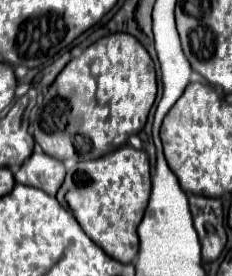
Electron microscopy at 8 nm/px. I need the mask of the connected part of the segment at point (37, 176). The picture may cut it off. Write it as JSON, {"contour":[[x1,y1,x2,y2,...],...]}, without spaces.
{"contour":[[32,153,16,171,16,183,38,187,48,195,56,195,66,175,66,167,60,159,48,157,46,153]]}

